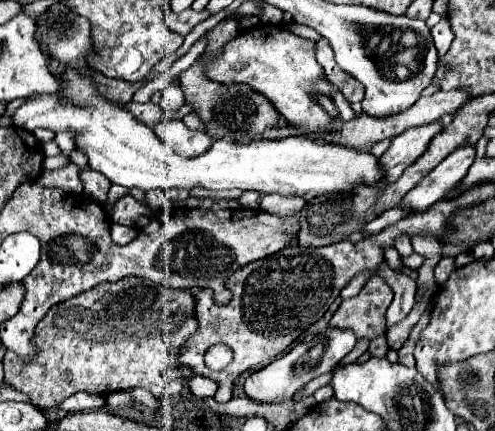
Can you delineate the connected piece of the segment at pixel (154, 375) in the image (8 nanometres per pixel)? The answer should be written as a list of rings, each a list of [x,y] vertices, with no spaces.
[[[124,277],[116,283],[100,283],[90,291],[74,295],[48,309],[42,321],[36,325],[32,343],[36,353],[32,359],[22,359],[14,351],[4,355],[4,383],[16,391],[30,395],[36,407],[56,407],[62,399],[86,391],[96,395],[110,395],[116,391],[128,391],[142,387],[154,397],[162,397],[170,383],[184,385],[186,375],[178,359],[184,343],[198,331],[196,299],[190,291],[170,289],[160,283],[142,277]]]

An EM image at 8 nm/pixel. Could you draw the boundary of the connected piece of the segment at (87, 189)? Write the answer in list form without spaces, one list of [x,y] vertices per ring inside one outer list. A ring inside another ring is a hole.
[[[84,167],[80,171],[80,179],[84,185],[84,195],[92,197],[94,201],[100,201],[100,205],[106,205],[104,201],[108,201],[108,191],[112,187],[112,183],[108,183],[108,179],[104,175],[100,175],[100,171],[92,171],[90,167]]]

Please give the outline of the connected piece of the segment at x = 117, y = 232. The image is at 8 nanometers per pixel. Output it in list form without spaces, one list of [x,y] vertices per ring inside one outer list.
[[[112,223],[112,241],[116,245],[126,245],[136,237],[136,229],[134,227],[124,227],[120,223]]]

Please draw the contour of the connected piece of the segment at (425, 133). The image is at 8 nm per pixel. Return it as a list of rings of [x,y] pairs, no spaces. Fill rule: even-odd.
[[[438,121],[432,125],[408,129],[402,135],[392,139],[388,151],[380,159],[384,163],[384,171],[388,171],[388,175],[392,175],[392,181],[398,181],[402,171],[412,167],[424,155],[424,151],[428,149],[428,143],[438,133],[442,133],[442,129],[444,129],[444,125]]]

